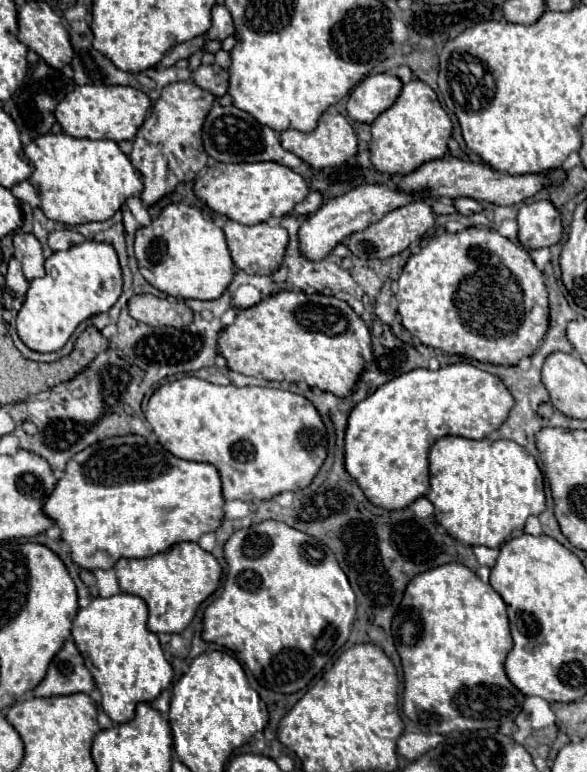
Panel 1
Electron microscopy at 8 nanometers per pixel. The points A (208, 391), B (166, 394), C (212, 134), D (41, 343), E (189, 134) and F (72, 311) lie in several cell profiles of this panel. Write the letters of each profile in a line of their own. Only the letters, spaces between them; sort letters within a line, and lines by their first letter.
A B
C
D F
E

